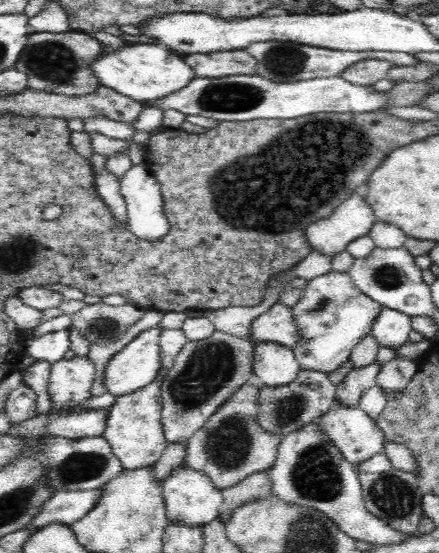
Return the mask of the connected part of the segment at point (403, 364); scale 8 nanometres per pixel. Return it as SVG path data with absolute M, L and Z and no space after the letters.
M394 358L388 363L384 363L376 376L376 383L389 393L396 393L404 389L416 373L418 373L418 358Z

